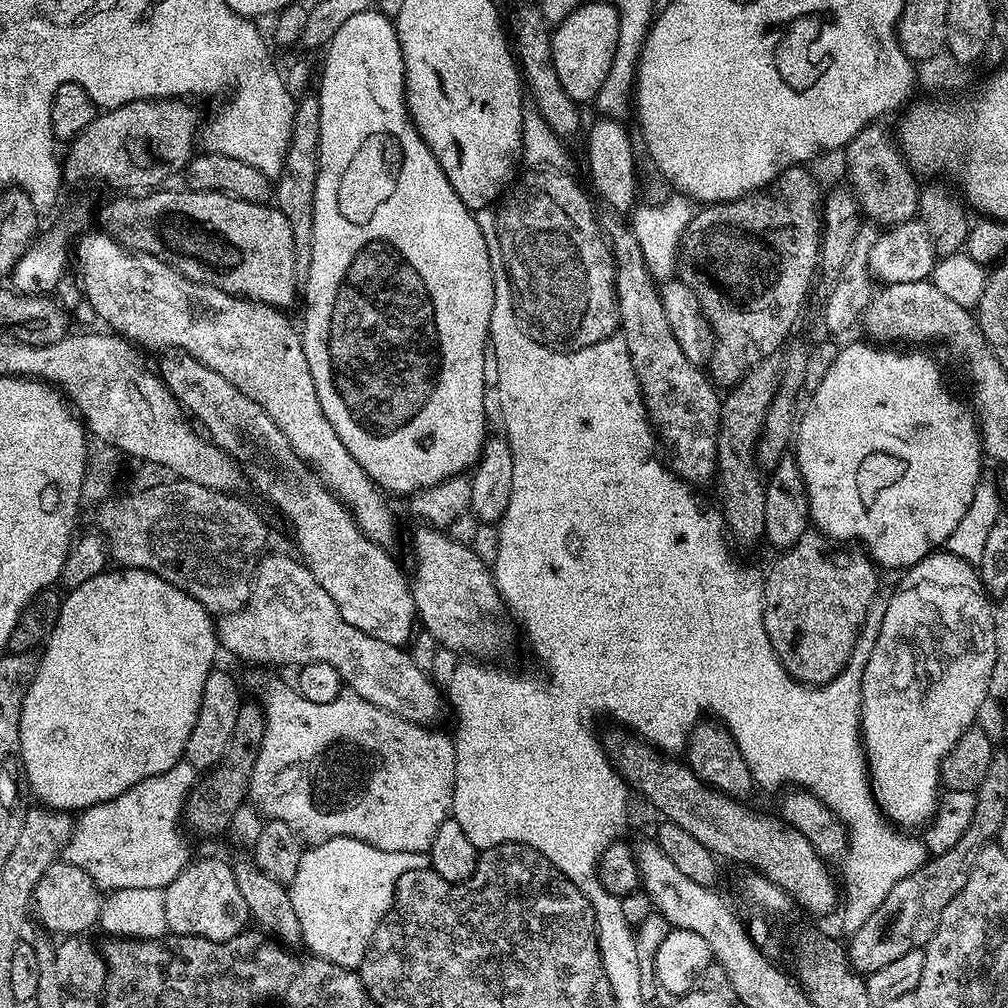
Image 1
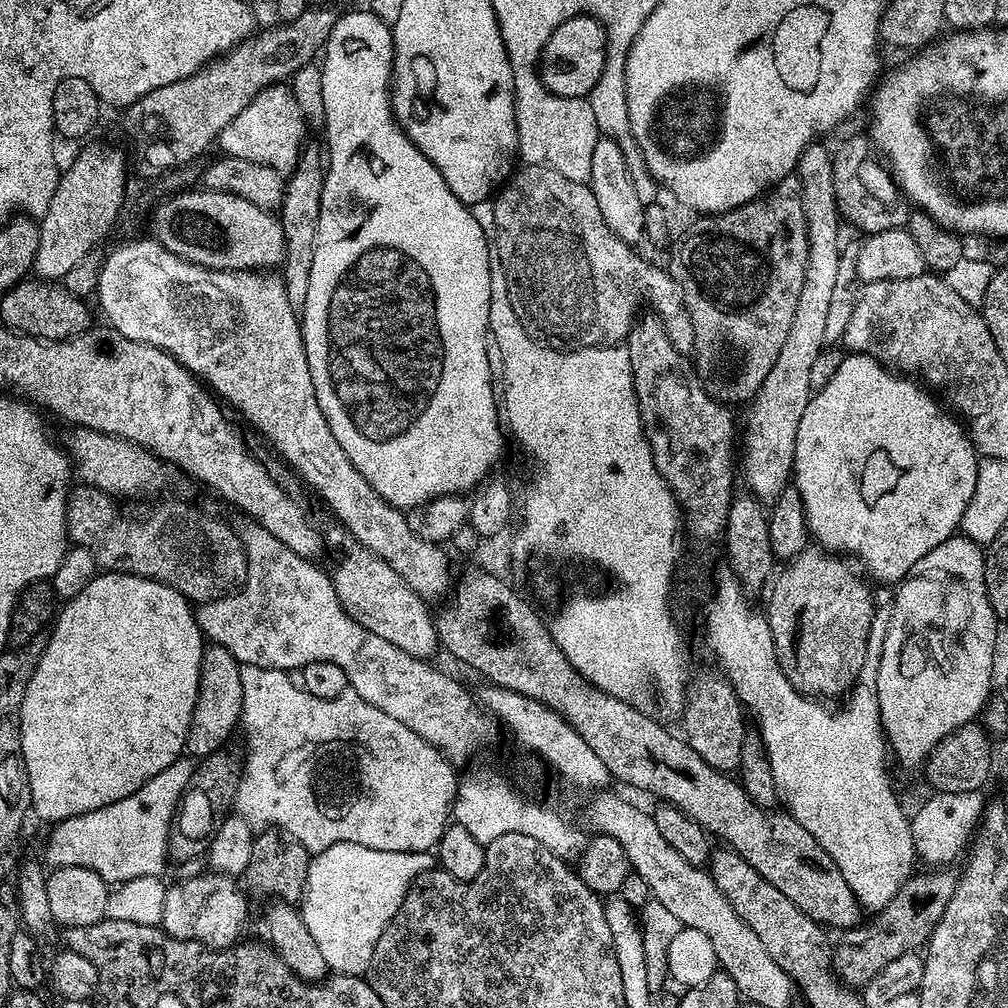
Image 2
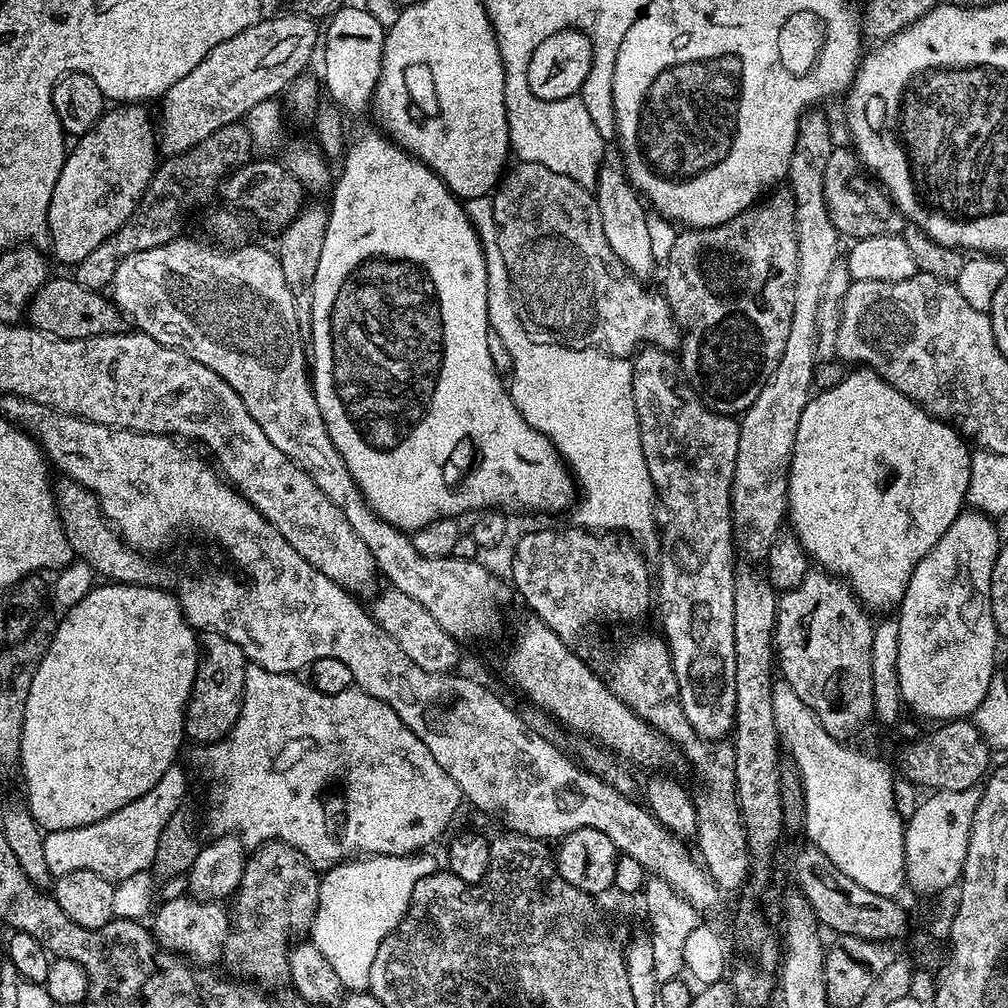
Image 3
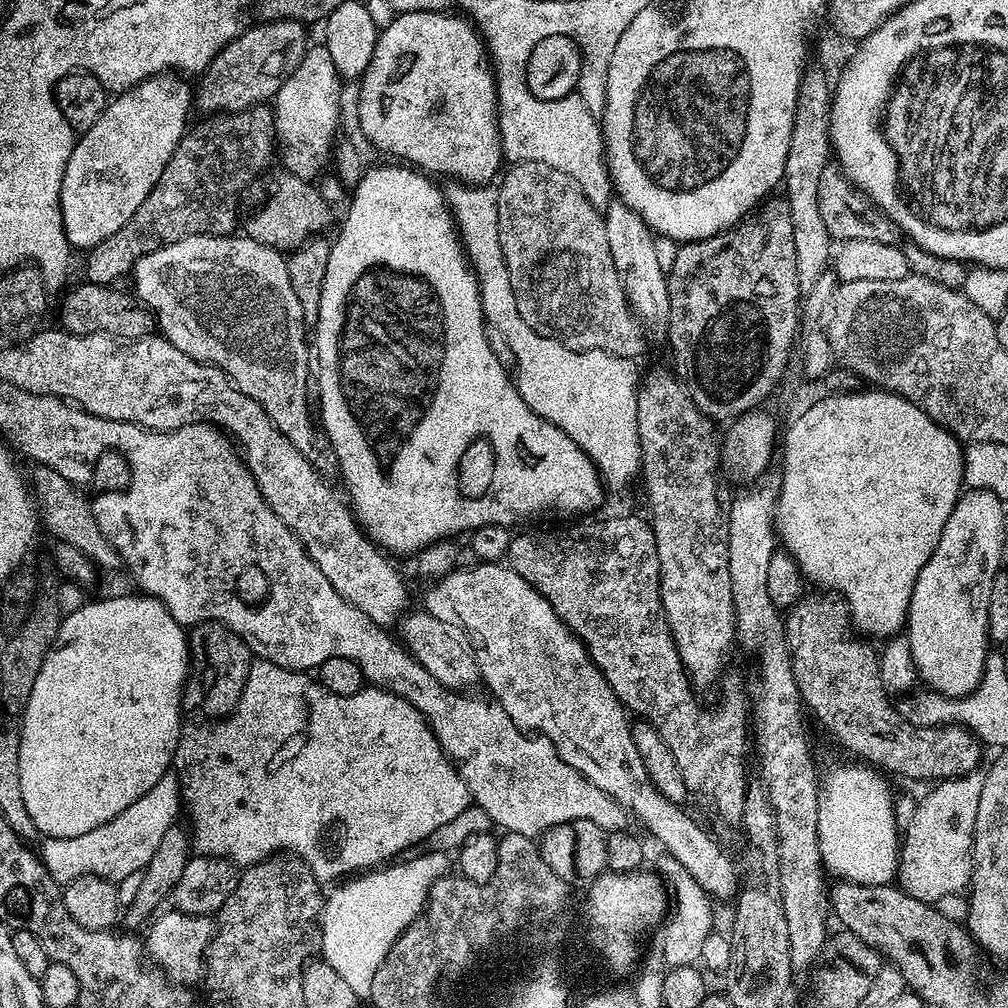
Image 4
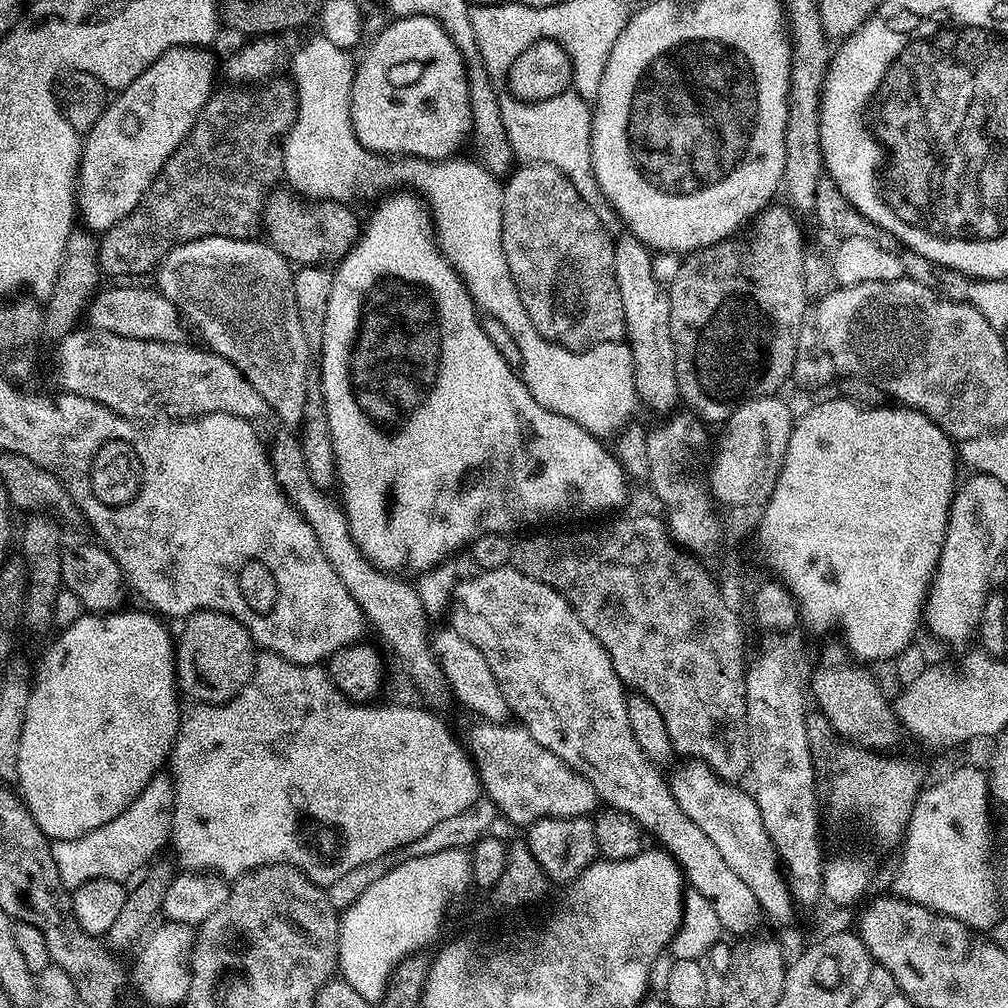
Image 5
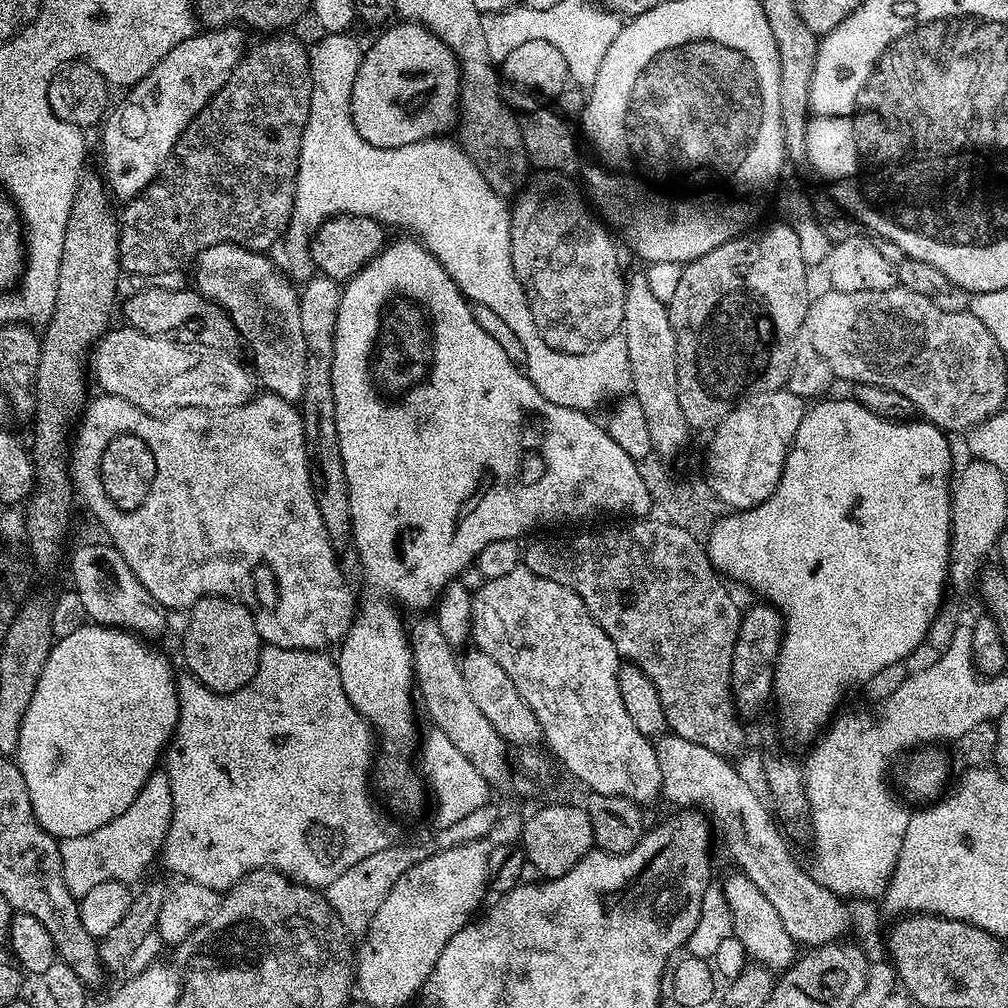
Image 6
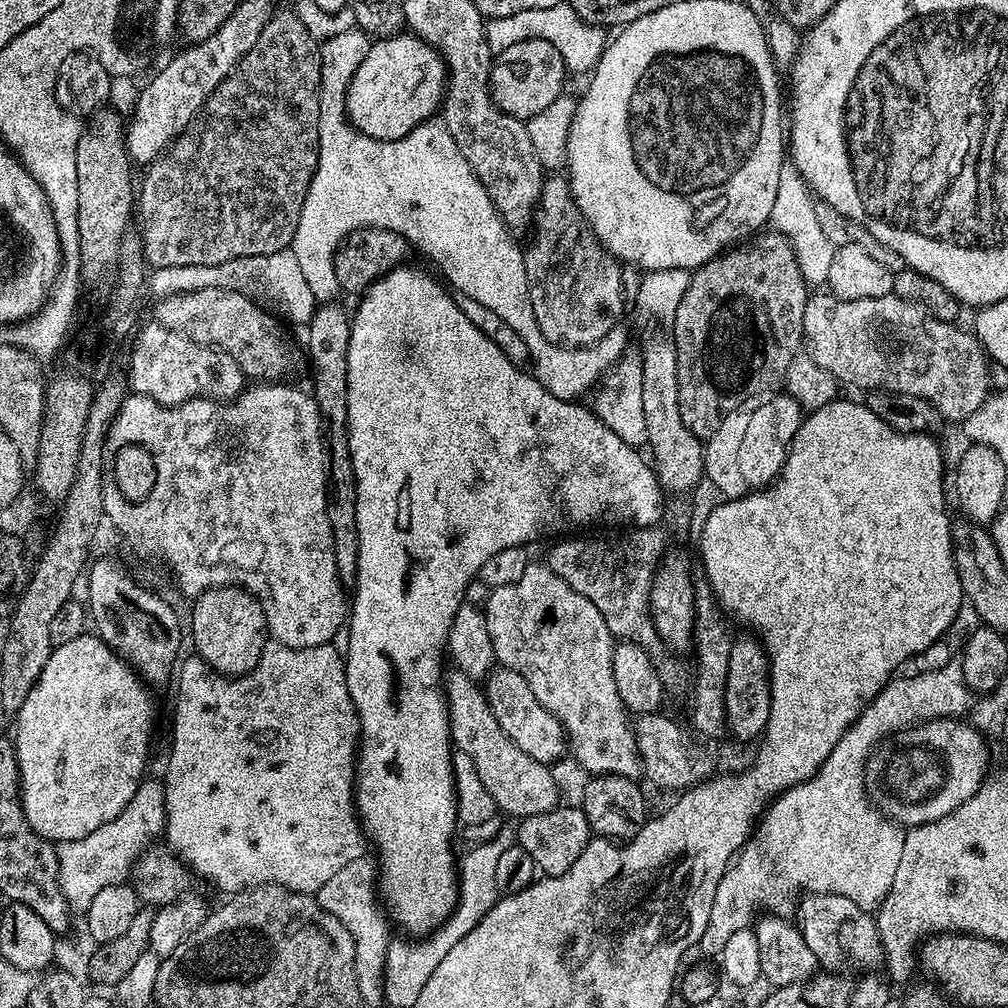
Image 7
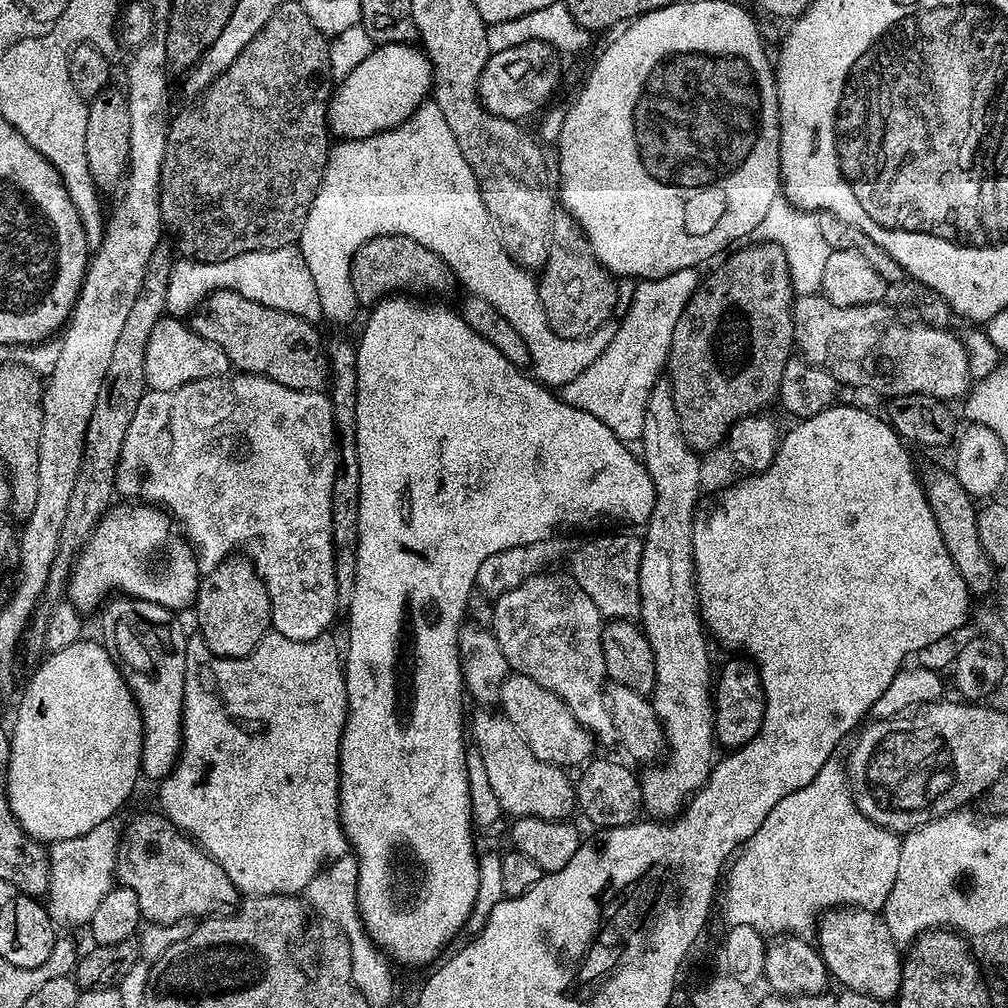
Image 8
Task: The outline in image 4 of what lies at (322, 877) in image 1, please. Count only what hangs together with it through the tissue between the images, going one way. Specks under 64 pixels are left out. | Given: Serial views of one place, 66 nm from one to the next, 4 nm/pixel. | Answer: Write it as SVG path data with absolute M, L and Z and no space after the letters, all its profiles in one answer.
M436 852L403 860L353 875L336 886L341 888L327 893L318 925L318 948L321 953L324 951L324 963L338 970L338 975L350 985L357 998L371 997L378 966L382 966L397 938L423 912L430 886L450 872L449 857L447 860Z

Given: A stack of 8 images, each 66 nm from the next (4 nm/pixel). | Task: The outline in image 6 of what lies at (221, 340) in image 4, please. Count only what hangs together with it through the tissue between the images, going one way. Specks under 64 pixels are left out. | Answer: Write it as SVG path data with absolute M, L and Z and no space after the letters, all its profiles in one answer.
M236 244L212 246L195 261L195 287L205 300L211 300L226 313L239 339L241 336L248 343L259 387L261 384L265 393L296 402L304 394L308 357L302 321L298 318L300 298L289 277L285 273L284 277L268 258L263 252L251 252Z

